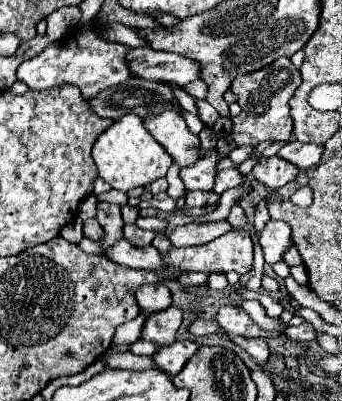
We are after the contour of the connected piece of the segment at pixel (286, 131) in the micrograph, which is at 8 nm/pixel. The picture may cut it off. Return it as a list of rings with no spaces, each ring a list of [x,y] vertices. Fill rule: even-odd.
[[[281,57],[271,65],[239,75],[231,83],[231,91],[239,97],[241,113],[233,117],[231,137],[237,145],[257,145],[261,141],[291,141],[293,139],[293,119],[289,115],[289,99],[295,89],[301,85],[299,69],[291,63],[289,57]]]

